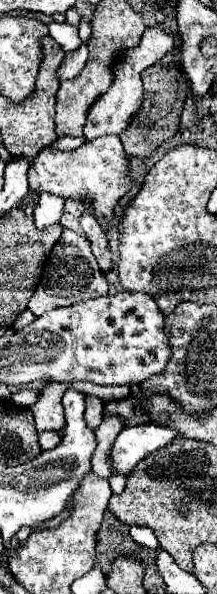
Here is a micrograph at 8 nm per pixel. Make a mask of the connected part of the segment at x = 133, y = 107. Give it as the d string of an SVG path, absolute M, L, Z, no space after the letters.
M147 28L141 36L141 42L129 50L123 50L113 66L113 84L111 88L101 94L93 106L89 108L87 114L87 122L85 122L85 138L93 140L97 136L105 136L105 134L115 134L121 136L129 126L131 126L131 118L135 114L139 114L141 104L143 104L143 80L141 80L141 72L151 66L153 62L157 62L159 58L165 56L165 52L169 52L173 48L173 38L169 34L165 34L161 28Z

